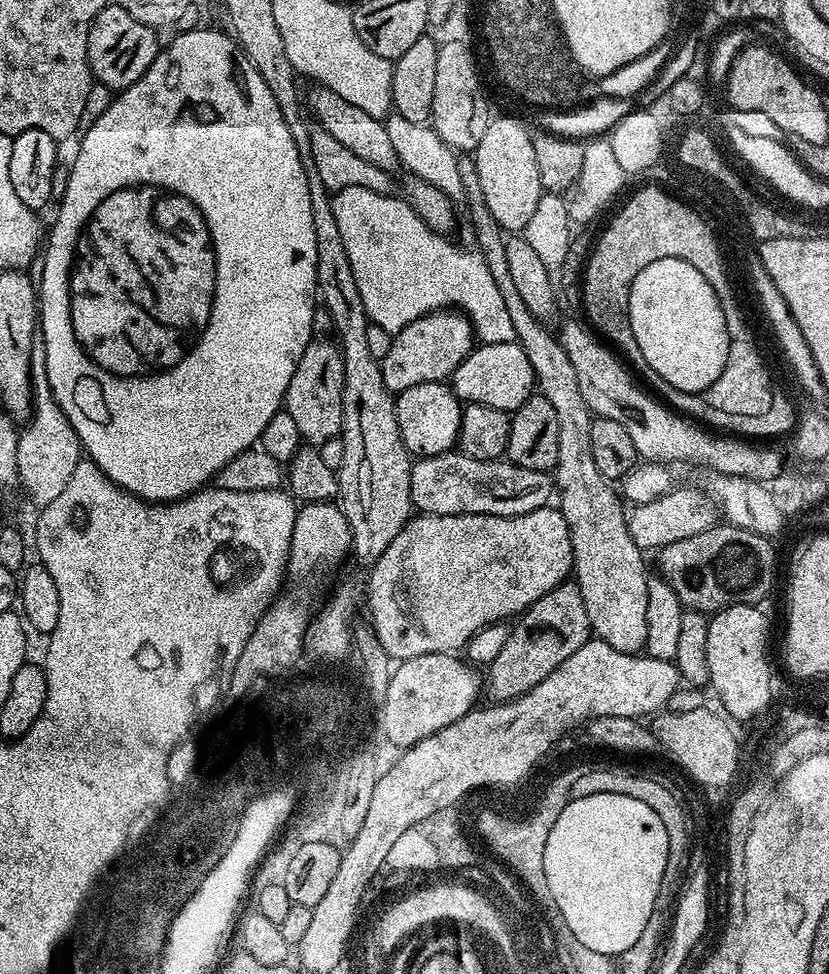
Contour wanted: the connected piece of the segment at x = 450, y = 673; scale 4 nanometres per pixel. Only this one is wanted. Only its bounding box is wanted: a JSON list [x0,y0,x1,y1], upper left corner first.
[379,652,482,744]

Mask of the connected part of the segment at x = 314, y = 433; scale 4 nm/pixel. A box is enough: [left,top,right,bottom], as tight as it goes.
[282,338,344,446]

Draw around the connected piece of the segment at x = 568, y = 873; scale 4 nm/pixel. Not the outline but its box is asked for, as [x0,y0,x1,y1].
[544,794,667,952]

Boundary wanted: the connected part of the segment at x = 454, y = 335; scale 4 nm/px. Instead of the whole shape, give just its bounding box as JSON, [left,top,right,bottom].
[380,310,473,394]

